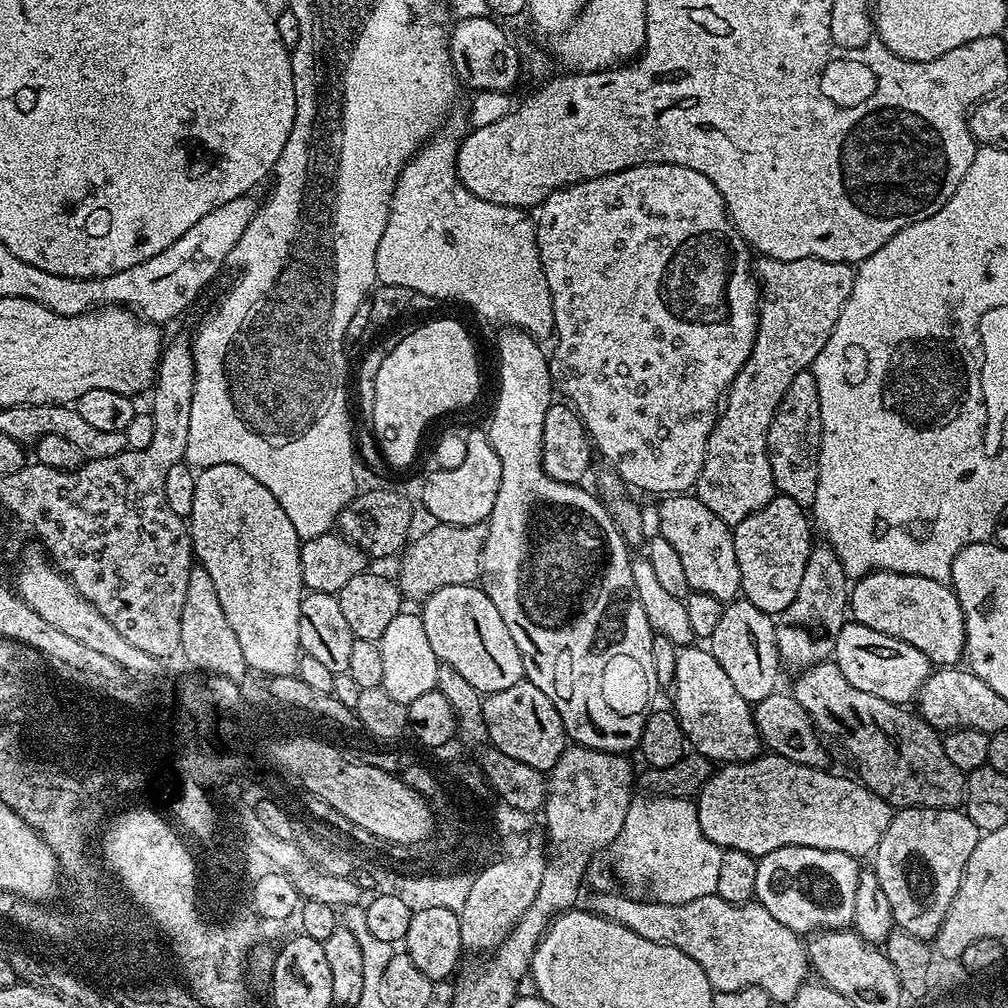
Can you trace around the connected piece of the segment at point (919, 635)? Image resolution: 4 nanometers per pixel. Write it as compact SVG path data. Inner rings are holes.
M873 570L868 576L861 576L850 588L850 616L862 626L870 626L870 630L878 630L882 634L890 634L890 638L898 638L926 654L929 662L936 666L956 666L965 659L964 643L966 642L966 626L964 611L958 602L956 593L948 584L939 584L930 578L882 572Z

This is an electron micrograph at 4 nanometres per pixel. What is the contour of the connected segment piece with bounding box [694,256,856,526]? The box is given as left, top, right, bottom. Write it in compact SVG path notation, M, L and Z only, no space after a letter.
M813 256L797 260L760 258L755 261L754 272L758 277L760 314L760 323L756 326L756 341L750 358L746 358L742 370L738 370L722 401L722 411L717 415L716 425L708 439L706 458L702 462L702 470L694 489L694 495L729 526L742 522L742 518L750 518L750 514L762 510L762 506L766 506L766 502L777 495L768 457L770 422L774 422L778 402L782 402L782 394L786 394L790 382L794 382L799 372L811 369L822 346L826 346L838 322L838 314L842 314L842 306L846 306L846 298L850 298L850 290L854 290L856 277L853 265L819 260Z

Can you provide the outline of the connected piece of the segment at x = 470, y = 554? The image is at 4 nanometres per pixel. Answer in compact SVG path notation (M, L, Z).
M437 523L416 537L405 547L401 555L397 589L403 599L425 601L434 592L446 586L473 585L480 575L480 556L484 548L488 527L471 524L470 527L454 527L451 524Z

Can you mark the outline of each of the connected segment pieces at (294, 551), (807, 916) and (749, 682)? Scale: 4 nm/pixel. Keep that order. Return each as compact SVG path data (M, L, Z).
M219 464L203 469L196 477L194 486L194 510L190 517L190 535L192 537L192 551L198 564L205 568L210 574L210 579L214 582L214 589L217 590L218 600L221 602L222 611L226 614L226 619L230 622L230 627L234 630L235 637L238 638L239 649L242 650L242 658L245 659L247 667L254 673L261 672L264 678L274 676L290 676L297 671L296 663L302 660L302 649L298 638L298 614L300 613L300 598L305 595L306 589L302 578L302 566L300 565L301 538L294 530L294 522L286 518L286 512L282 510L280 503L264 486L246 470L238 466L229 464Z
M782 846L770 854L759 857L758 882L755 899L782 926L797 934L819 934L825 930L844 930L852 924L854 902L858 899L858 880L862 871L861 861L855 856L847 856L834 850L818 850L810 846Z
M737 598L723 605L721 618L710 637L712 657L722 666L723 672L742 698L758 702L777 691L776 679L780 676L782 661L776 641L776 622L769 613L758 610L750 601Z

